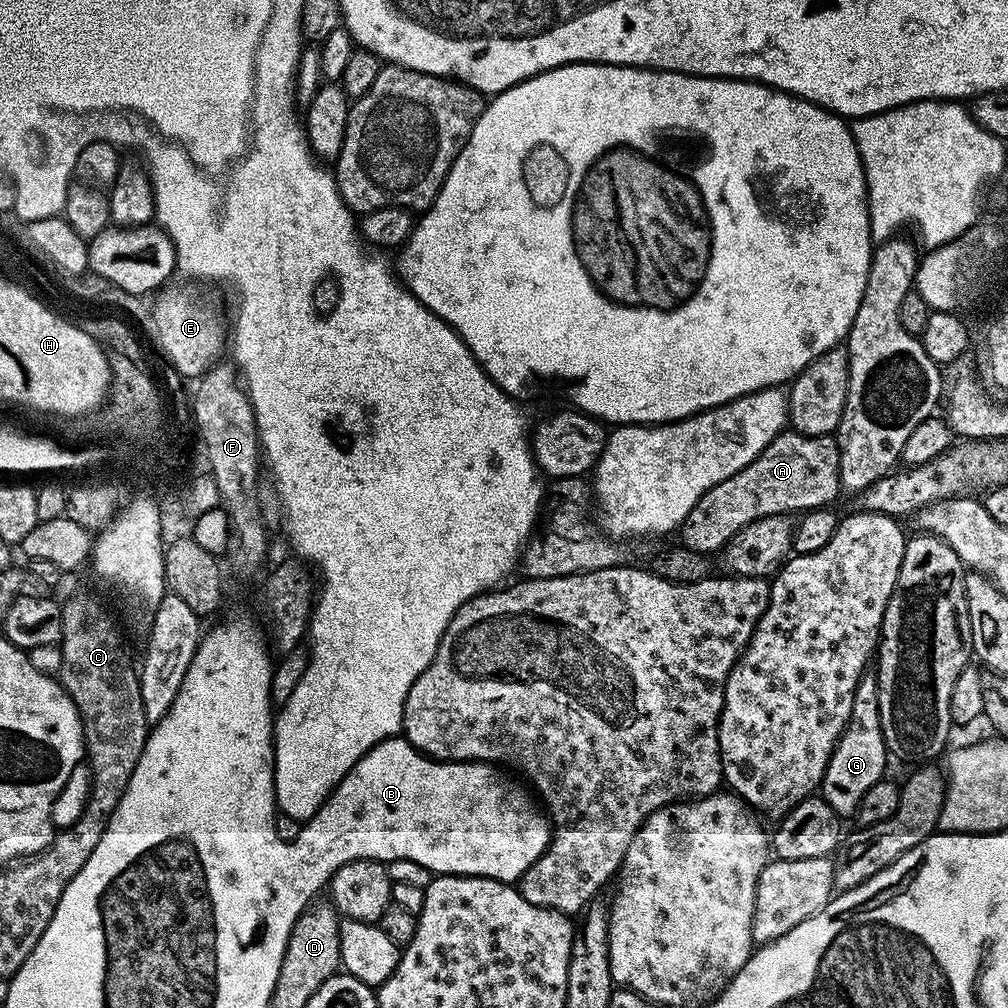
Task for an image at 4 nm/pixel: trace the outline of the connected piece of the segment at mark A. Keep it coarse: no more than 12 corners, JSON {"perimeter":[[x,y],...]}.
{"perimeter":[[785,430],[698,498],[679,543],[716,554],[750,522],[827,508],[835,435]]}

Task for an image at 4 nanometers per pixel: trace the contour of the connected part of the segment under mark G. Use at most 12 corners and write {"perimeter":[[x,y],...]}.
{"perimeter":[[878,682],[854,690],[848,724],[819,795],[855,817],[866,790],[885,779]]}

